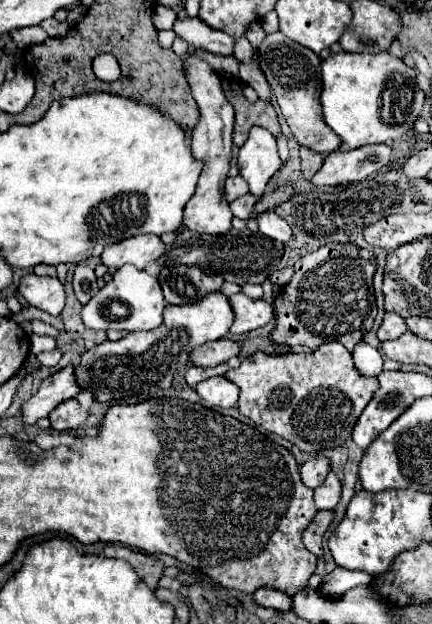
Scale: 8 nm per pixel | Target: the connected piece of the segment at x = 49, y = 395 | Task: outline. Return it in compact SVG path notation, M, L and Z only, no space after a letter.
M72 364L56 372L54 376L46 378L28 402L22 404L22 416L26 424L36 424L38 418L48 416L60 402L74 398L78 392L82 392L80 384L76 384L76 376L72 376Z

